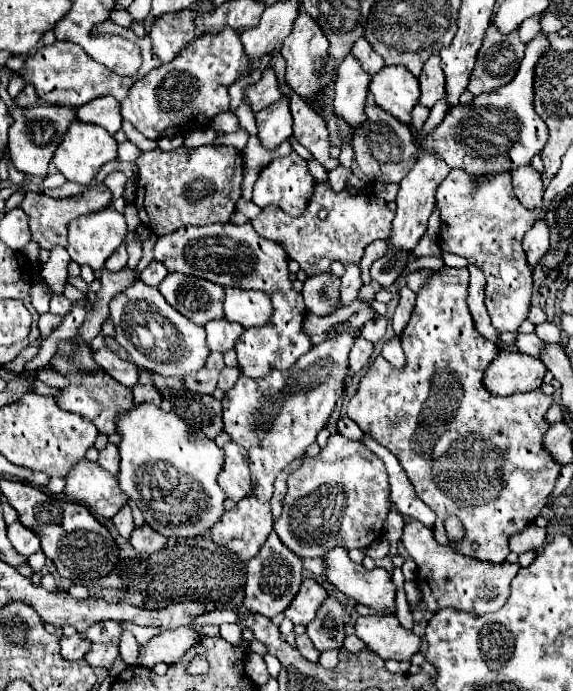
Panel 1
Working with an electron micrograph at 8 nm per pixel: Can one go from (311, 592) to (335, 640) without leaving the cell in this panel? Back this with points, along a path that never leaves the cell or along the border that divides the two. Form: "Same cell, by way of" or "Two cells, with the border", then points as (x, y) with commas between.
Two cells, with the border (306, 626), (309, 625), (309, 623), (313, 621), (313, 619), (315, 619), (317, 611), (320, 609), (320, 606), (323, 606), (325, 599), (330, 595)

